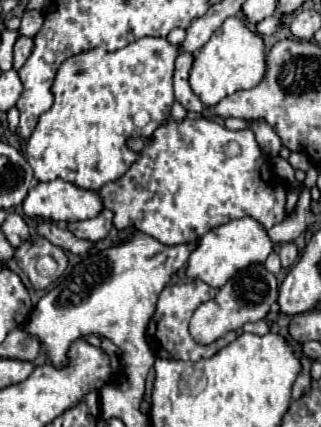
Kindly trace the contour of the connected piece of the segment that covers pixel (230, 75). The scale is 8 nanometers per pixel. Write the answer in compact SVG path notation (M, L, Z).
M228 17L222 27L210 37L210 41L194 53L194 65L190 71L190 87L198 95L204 105L216 105L224 97L256 87L266 73L266 57L264 57L262 39L252 33L242 19Z

